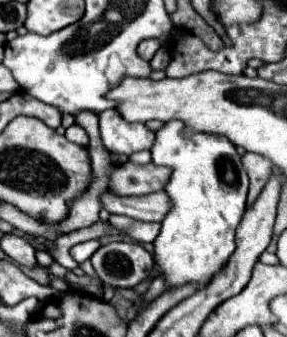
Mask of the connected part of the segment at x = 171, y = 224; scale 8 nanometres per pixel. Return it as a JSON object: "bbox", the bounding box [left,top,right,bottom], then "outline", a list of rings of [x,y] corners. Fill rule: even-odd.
{"bbox":[152,121,248,289],"outline":[[[168,121],[156,131],[152,145],[152,163],[170,167],[172,175],[164,187],[170,197],[170,211],[162,221],[160,235],[154,241],[156,263],[166,275],[168,289],[190,281],[210,283],[234,253],[234,233],[246,211],[248,173],[242,157],[226,137],[214,133],[182,135],[182,121]]]}

